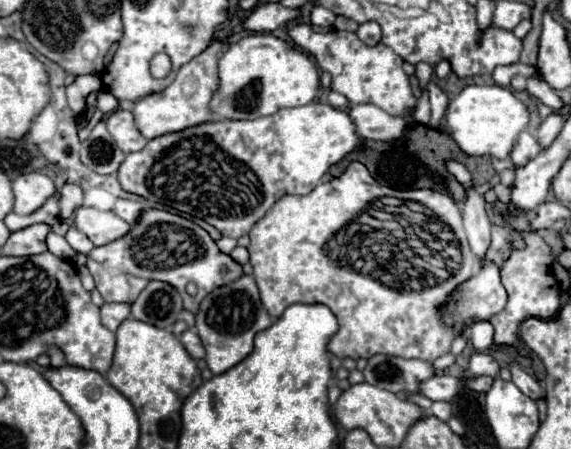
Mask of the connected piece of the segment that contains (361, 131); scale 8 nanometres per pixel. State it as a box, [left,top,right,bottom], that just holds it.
[349,105,405,141]

